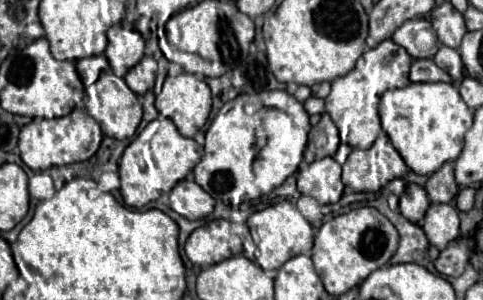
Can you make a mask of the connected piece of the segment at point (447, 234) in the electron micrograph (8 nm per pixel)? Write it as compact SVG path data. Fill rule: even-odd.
M431 204L423 220L423 232L433 246L443 250L451 240L459 236L457 210L449 204Z

